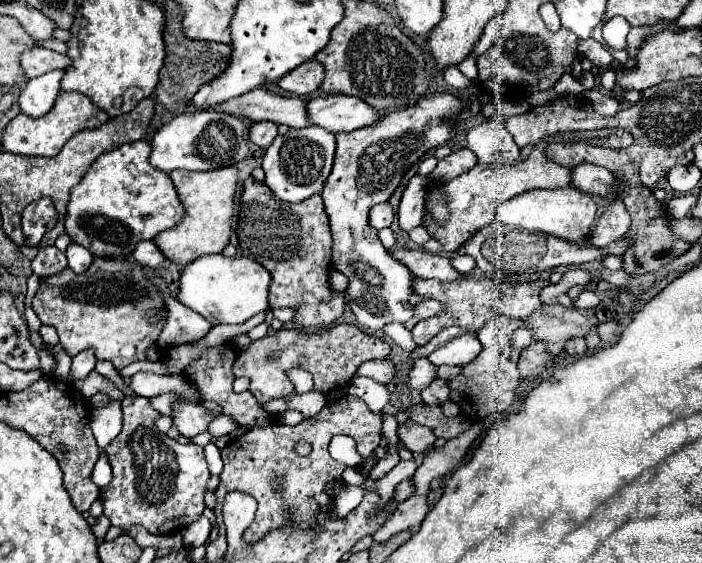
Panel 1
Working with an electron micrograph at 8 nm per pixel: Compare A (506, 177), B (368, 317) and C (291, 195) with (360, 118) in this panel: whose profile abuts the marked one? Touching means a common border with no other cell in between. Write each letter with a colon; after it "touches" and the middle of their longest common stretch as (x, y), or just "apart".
A: apart
B: touches (359, 127)
C: touches (323, 128)

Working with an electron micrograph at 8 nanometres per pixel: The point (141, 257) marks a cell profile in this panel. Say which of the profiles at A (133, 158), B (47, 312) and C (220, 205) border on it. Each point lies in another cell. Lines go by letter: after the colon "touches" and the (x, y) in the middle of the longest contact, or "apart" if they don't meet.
A: touches (138, 243)
B: touches (136, 262)
C: touches (160, 251)

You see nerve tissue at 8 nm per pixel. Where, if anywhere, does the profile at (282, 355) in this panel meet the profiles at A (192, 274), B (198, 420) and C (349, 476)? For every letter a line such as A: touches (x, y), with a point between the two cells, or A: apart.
A: apart
B: apart
C: apart

